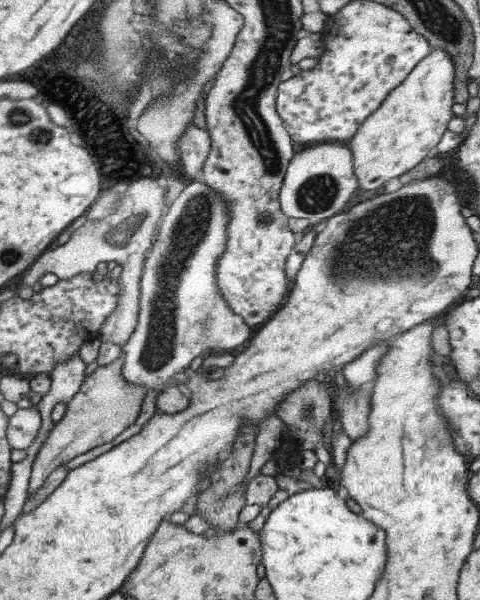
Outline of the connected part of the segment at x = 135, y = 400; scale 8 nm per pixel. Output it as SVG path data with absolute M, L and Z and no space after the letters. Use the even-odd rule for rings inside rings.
M122 356L111 364L99 366L84 383L79 392L66 404L67 410L60 421L54 423L48 438L39 449L32 465L29 481L28 498L47 480L47 476L56 468L69 463L73 458L89 452L97 446L112 441L128 426L131 426L141 410L141 403L146 397L146 386L131 384L122 375Z

